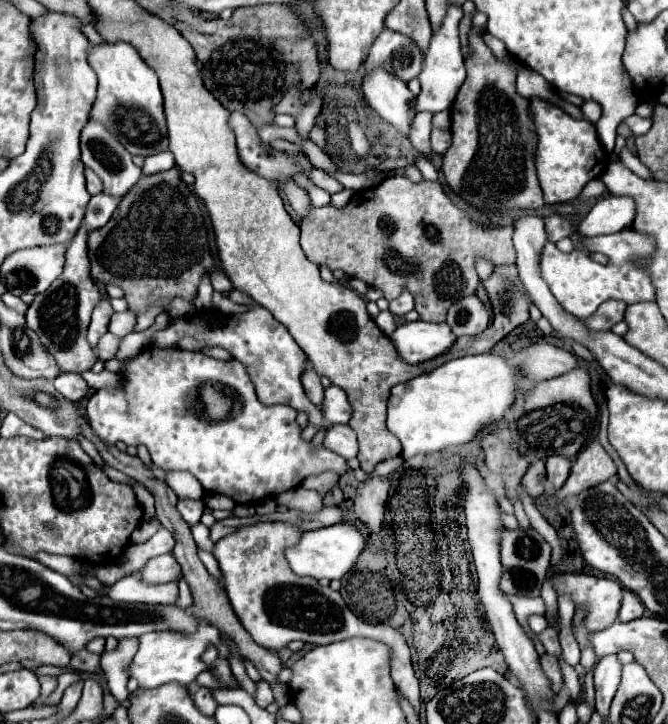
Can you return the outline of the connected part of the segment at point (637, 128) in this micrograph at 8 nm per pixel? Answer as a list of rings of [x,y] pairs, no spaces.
[[[632,114],[632,116],[628,116],[628,118],[624,120],[624,124],[632,130],[634,136],[640,136],[640,134],[646,134],[646,132],[650,130],[652,120],[650,120],[650,118],[640,118],[640,116]]]

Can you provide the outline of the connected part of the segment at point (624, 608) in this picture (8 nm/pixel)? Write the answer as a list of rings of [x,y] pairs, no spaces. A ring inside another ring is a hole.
[[[624,590],[624,598],[622,598],[622,606],[620,606],[618,618],[620,618],[622,622],[630,622],[630,620],[634,620],[634,618],[642,618],[642,614],[644,614],[642,602],[636,598],[636,594]]]

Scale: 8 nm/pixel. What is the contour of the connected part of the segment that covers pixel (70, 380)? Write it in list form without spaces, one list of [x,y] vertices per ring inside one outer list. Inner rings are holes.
[[[62,372],[56,380],[54,380],[54,388],[68,400],[78,402],[80,398],[84,398],[88,394],[88,384],[84,382],[84,378],[80,374],[74,372]],[[78,396],[78,398],[76,398]]]

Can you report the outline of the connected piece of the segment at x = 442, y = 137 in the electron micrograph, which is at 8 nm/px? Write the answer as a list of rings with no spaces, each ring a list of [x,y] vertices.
[[[432,128],[432,134],[430,134],[430,146],[434,152],[442,154],[448,146],[450,146],[450,130],[442,130],[442,128]]]

